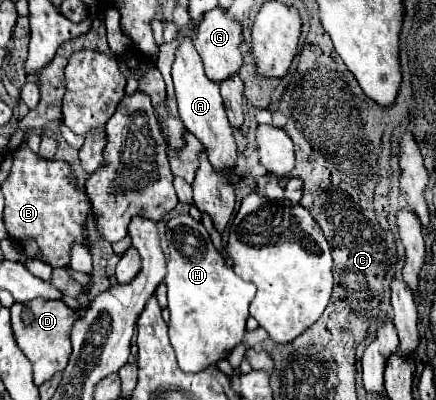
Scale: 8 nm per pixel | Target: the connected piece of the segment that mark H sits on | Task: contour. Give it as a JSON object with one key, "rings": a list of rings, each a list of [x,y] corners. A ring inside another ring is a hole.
{"rings":[[[189,213],[177,215],[165,223],[169,241],[167,261],[167,297],[169,297],[169,339],[183,371],[201,371],[215,365],[235,345],[241,343],[249,303],[255,297],[255,285],[239,279],[227,267],[221,251],[211,243],[207,229]]]}

